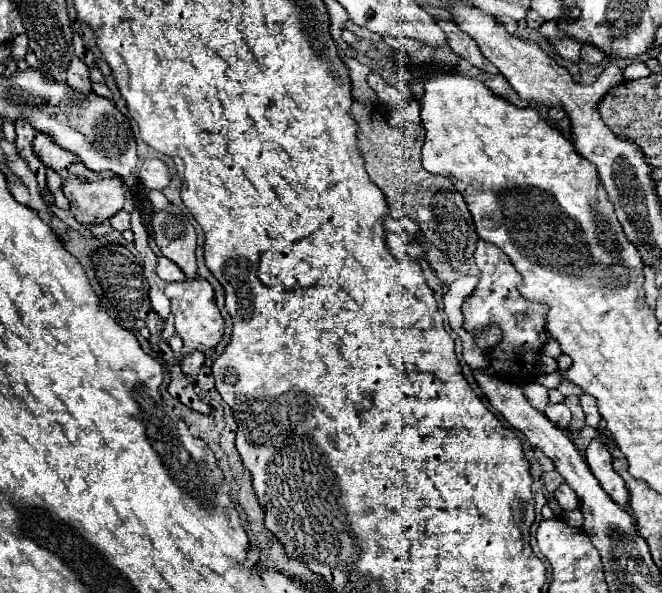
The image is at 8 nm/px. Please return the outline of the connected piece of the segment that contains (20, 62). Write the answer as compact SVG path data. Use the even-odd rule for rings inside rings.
M26 33L16 36L11 42L12 53L16 57L18 70L28 70L30 66L25 62L24 56L28 49Z

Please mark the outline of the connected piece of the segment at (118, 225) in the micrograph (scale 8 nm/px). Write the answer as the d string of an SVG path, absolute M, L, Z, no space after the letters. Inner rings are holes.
M120 210L118 214L114 214L114 216L110 218L110 224L112 224L112 228L114 228L114 230L124 232L124 230L128 230L128 228L130 228L130 214L128 214L128 212L124 212L124 210Z

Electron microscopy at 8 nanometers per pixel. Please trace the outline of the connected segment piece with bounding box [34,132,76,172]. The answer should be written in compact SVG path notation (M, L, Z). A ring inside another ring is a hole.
M38 132L34 138L34 152L38 154L38 158L44 162L44 166L54 168L56 172L64 170L68 164L76 162L76 154L70 150L64 150L62 146L58 146L48 134Z

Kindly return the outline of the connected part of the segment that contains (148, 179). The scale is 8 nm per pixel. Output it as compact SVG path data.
M144 160L140 168L140 180L148 190L164 190L172 176L162 160Z

